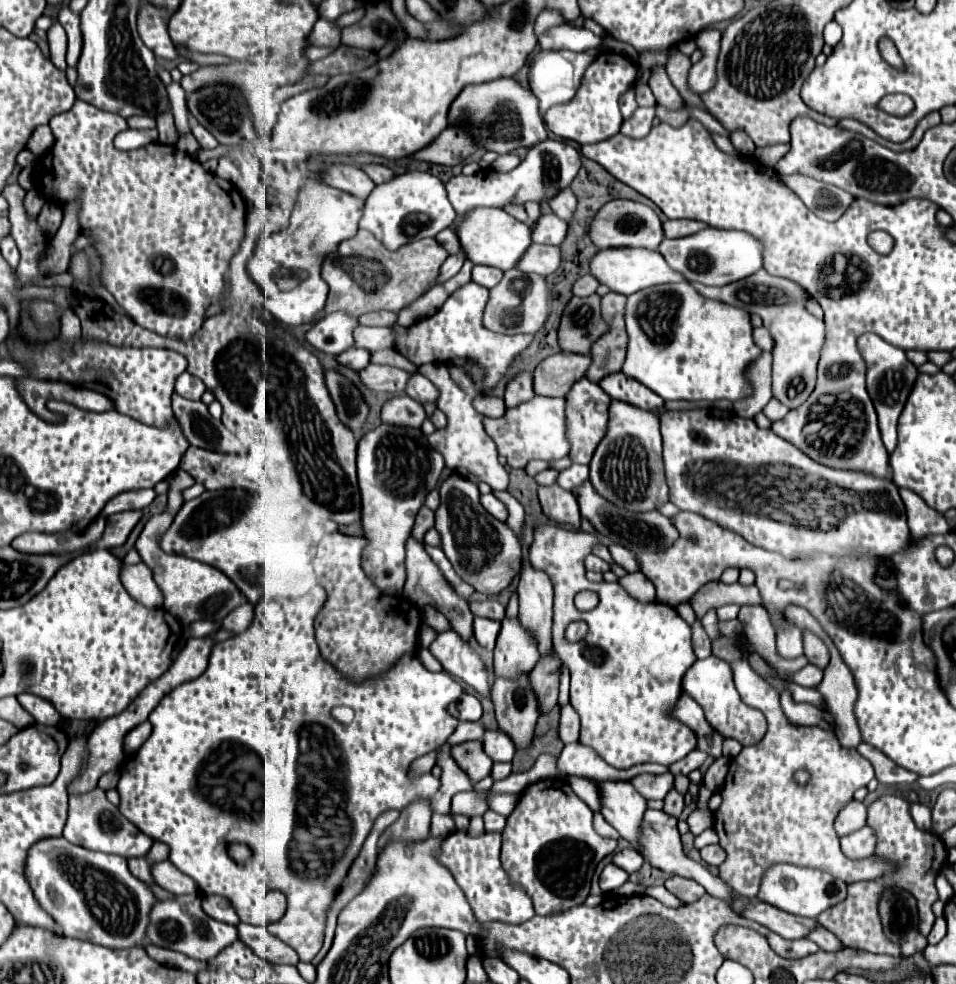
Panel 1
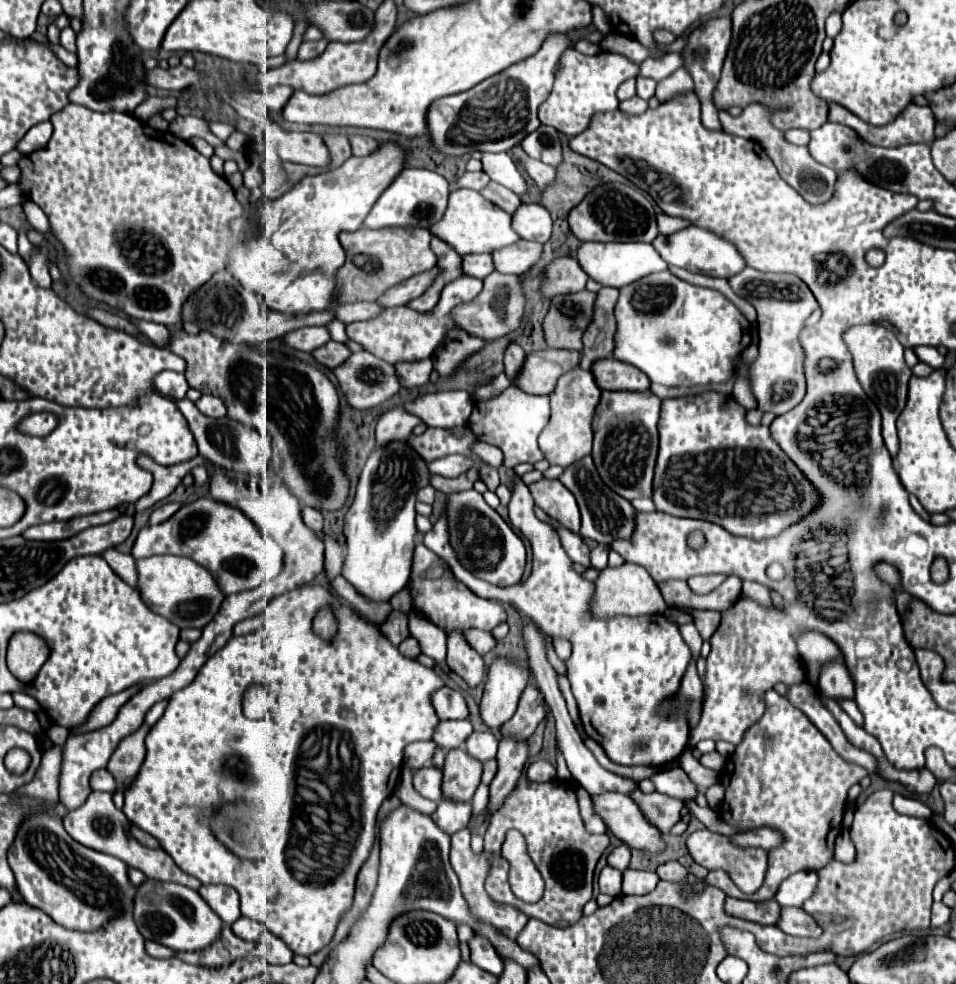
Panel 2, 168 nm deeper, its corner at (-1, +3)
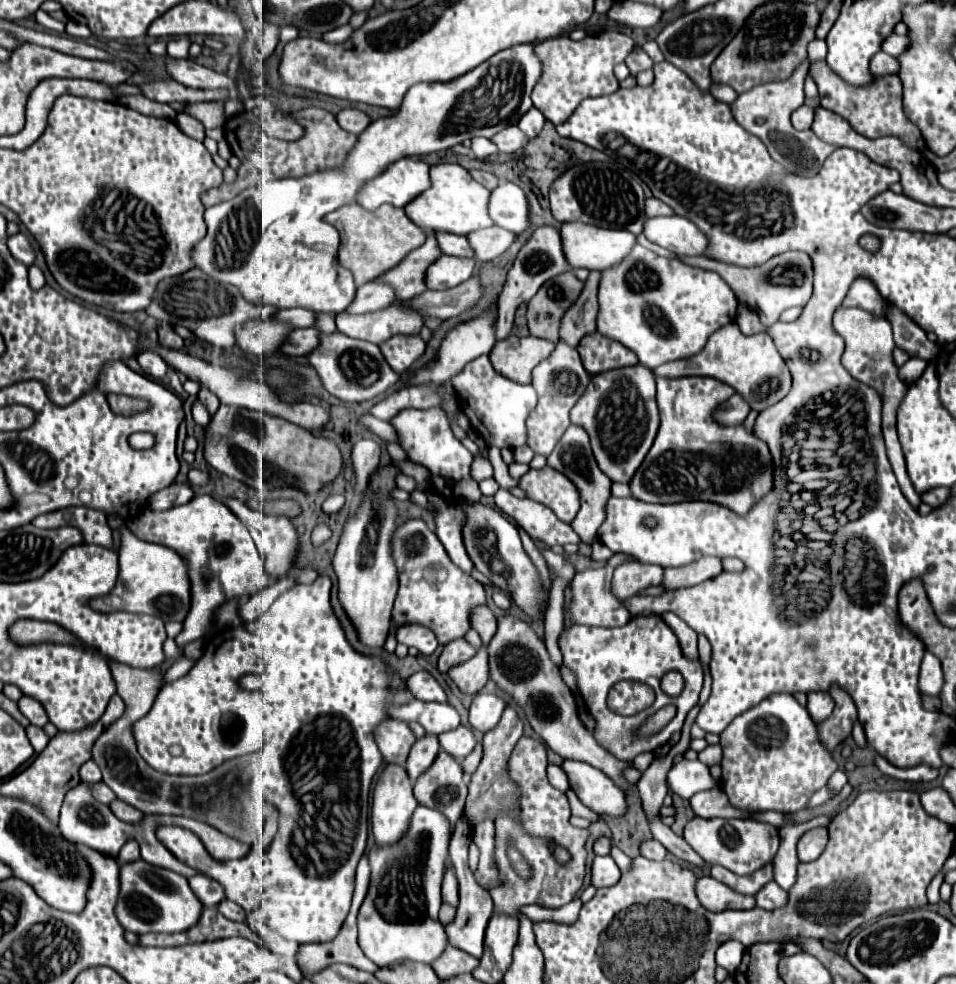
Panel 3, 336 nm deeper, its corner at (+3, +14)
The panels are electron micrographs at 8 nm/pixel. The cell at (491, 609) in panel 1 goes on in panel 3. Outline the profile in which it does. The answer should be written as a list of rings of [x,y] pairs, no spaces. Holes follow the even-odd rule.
[[[411,519],[397,527],[397,535],[393,535],[393,559],[399,571],[399,595],[395,599],[393,617],[399,625],[425,625],[437,633],[441,645],[471,629],[471,611],[487,605],[485,589],[477,579],[461,573],[461,569],[449,561],[441,541],[437,541],[437,535],[429,531],[421,519]]]

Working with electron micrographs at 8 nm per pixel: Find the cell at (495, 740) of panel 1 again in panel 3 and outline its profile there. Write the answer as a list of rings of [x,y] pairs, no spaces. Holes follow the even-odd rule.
[[[457,727],[455,731],[449,731],[449,733],[441,733],[439,737],[439,743],[441,747],[453,755],[453,757],[459,757],[459,759],[465,759],[473,747],[477,745],[477,737],[473,733],[471,727]]]

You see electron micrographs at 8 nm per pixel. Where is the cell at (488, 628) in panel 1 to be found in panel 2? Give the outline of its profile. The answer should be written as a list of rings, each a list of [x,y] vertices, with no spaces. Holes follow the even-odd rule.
[[[467,630],[465,638],[469,638],[471,648],[475,648],[475,652],[479,656],[485,656],[489,650],[493,650],[495,646],[495,638],[491,636],[491,632],[483,632],[483,630]]]

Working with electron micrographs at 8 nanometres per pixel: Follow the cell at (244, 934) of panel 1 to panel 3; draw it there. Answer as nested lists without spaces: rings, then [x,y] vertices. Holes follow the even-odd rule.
[[[223,901],[217,909],[221,909],[221,913],[225,913],[225,917],[232,921],[244,922],[246,919],[245,911],[233,901]]]

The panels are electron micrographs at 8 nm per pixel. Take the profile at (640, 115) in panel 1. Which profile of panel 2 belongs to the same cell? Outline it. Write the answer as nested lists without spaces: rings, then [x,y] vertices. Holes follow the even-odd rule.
[[[635,96],[635,98],[629,98],[629,100],[621,102],[619,104],[619,110],[627,112],[627,114],[643,114],[647,110],[647,102],[641,100],[639,96]]]

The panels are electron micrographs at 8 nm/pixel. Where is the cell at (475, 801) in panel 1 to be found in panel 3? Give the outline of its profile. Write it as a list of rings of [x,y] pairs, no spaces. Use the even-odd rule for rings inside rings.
[[[425,805],[417,807],[413,813],[413,829],[409,829],[409,837],[401,845],[393,845],[393,849],[377,849],[369,851],[369,863],[373,869],[369,893],[359,909],[359,945],[363,953],[379,967],[393,967],[403,961],[419,961],[431,965],[449,945],[445,927],[439,921],[439,907],[441,907],[441,881],[445,873],[445,859],[447,847],[451,837],[451,823],[449,819],[435,809]]]

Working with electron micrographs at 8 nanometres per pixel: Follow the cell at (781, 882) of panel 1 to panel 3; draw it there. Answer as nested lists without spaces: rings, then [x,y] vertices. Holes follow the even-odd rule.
[[[818,818],[817,823],[813,823],[812,820],[795,825],[795,827],[779,829],[780,846],[773,859],[773,873],[775,873],[777,885],[785,891],[789,891],[797,879],[797,865],[799,865],[797,841],[805,832],[817,827],[827,827],[829,824],[829,821],[826,822],[826,818]]]

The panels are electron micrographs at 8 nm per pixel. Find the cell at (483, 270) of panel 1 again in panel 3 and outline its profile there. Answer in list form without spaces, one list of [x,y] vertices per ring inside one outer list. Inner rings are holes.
[[[437,233],[437,241],[441,241],[441,251],[445,255],[453,255],[453,257],[475,257],[475,251],[471,249],[467,237],[461,235],[451,235],[451,233]]]

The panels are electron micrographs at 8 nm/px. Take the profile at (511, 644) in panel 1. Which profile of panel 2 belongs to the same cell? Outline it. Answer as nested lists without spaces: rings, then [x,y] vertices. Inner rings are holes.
[[[495,660],[487,672],[485,692],[479,702],[483,724],[489,728],[501,728],[507,720],[511,720],[525,686],[527,670],[507,660]]]

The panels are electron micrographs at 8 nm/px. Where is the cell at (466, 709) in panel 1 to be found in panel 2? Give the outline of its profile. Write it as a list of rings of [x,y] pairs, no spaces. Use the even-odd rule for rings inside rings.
[[[447,686],[433,692],[433,708],[439,720],[465,720],[469,716],[463,696]]]

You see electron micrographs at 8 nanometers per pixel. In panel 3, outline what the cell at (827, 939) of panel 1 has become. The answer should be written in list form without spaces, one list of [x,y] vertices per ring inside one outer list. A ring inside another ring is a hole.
[[[769,881],[769,885],[765,885],[755,897],[757,897],[757,907],[767,909],[767,911],[785,907],[789,901],[787,891],[783,891],[775,881]]]

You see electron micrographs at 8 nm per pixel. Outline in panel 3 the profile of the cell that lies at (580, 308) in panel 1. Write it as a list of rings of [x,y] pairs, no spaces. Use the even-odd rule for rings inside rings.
[[[563,273],[547,281],[529,301],[527,321],[531,335],[557,343],[561,319],[565,311],[577,301],[581,291],[583,281],[579,281],[573,273]]]

